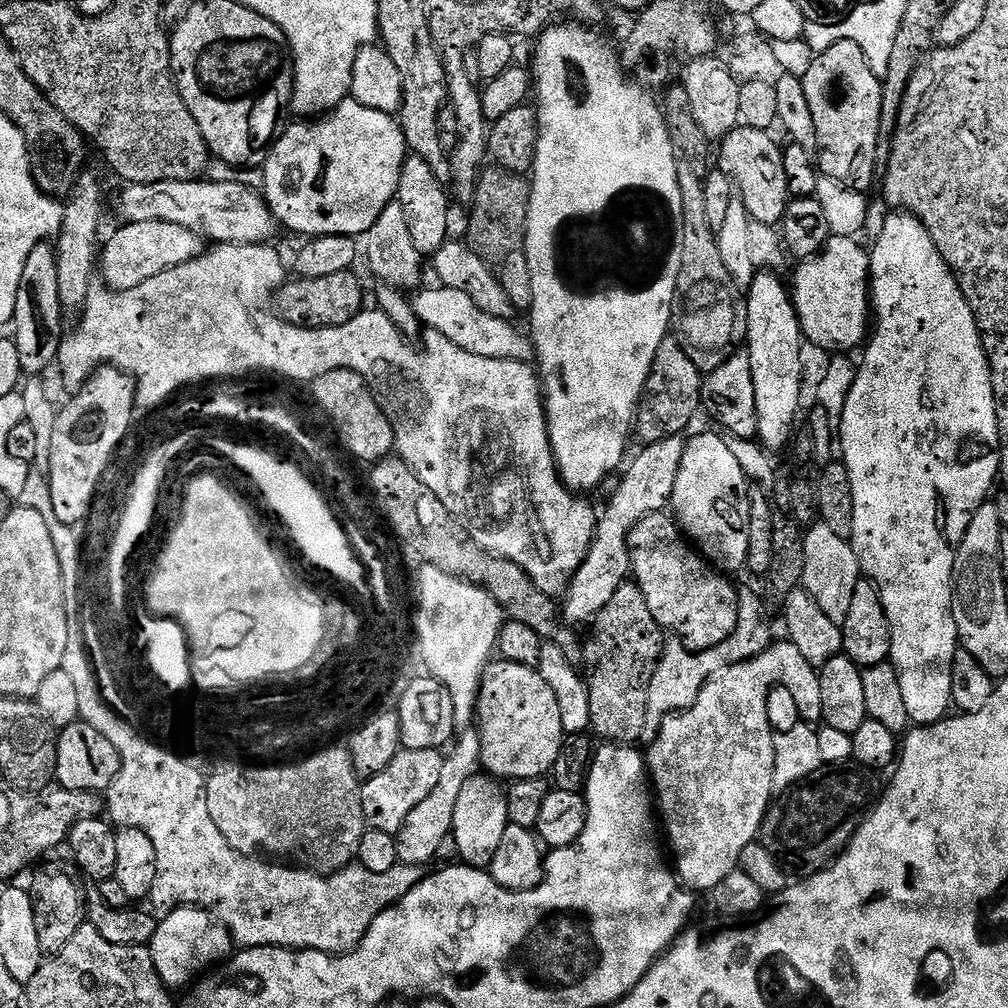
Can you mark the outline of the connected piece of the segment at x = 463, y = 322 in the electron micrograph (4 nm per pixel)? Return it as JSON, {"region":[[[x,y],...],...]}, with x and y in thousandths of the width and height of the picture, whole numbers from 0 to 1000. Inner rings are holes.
{"region":[[[439,284],[432,285],[418,285],[412,291],[414,294],[408,295],[409,307],[422,326],[446,335],[450,343],[458,343],[458,347],[466,351],[474,351],[478,355],[509,357],[519,361],[528,361],[531,358],[532,345],[528,342],[528,334],[523,328],[515,329],[508,317],[490,315],[490,312],[482,312],[482,308],[474,308],[470,296],[458,292],[458,288]]]}

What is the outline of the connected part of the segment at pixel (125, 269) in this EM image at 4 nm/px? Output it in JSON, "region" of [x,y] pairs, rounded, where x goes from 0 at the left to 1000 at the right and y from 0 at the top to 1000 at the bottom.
{"region":[[[173,220],[120,221],[118,225],[107,239],[102,239],[97,254],[98,273],[103,273],[102,281],[112,290],[133,288],[133,284],[141,284],[141,280],[149,280],[149,276],[173,264],[195,258],[204,248],[202,235],[185,228],[185,224],[173,224]]]}

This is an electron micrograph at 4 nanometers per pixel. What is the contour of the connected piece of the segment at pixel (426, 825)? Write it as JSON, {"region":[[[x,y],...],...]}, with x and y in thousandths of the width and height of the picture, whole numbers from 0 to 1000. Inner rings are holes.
{"region":[[[467,724],[455,729],[455,732],[447,739],[446,745],[440,751],[438,769],[436,770],[435,777],[431,779],[431,784],[427,784],[426,790],[417,799],[411,800],[399,823],[393,828],[395,851],[398,857],[420,862],[439,843],[440,836],[443,838],[448,828],[450,799],[454,797],[458,780],[462,780],[464,773],[477,765],[478,736],[475,725]]]}

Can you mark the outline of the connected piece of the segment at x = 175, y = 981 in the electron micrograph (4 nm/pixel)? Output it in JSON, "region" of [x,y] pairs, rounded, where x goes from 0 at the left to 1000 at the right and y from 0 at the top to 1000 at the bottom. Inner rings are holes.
{"region":[[[184,899],[174,901],[156,916],[149,939],[153,958],[161,974],[168,982],[176,982],[183,979],[186,981],[195,970],[225,953],[232,944],[232,932],[226,920],[215,909],[203,901]]]}

